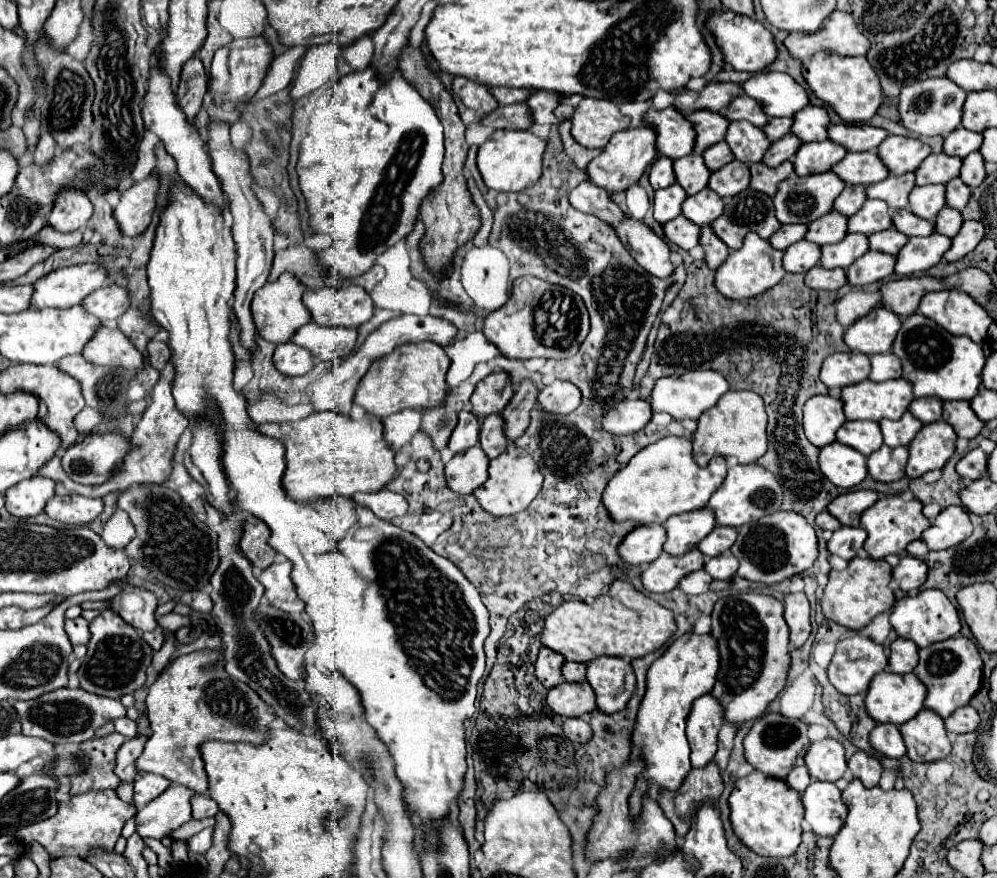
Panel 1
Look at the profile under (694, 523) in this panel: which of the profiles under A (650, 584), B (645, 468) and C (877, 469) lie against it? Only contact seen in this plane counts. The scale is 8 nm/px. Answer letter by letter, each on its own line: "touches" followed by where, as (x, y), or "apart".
A: touches (678, 556)
B: touches (682, 512)
C: apart

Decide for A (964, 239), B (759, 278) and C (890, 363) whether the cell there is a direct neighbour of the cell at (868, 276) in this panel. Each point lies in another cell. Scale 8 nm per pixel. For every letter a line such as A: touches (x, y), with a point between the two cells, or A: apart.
A: apart
B: apart
C: apart

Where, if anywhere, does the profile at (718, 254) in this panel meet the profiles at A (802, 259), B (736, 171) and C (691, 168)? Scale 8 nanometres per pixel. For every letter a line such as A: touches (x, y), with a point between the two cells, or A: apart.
A: apart
B: apart
C: apart

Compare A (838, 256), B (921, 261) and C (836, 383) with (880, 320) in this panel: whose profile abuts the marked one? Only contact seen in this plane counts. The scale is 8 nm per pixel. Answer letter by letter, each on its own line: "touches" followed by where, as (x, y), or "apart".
A: apart
B: apart
C: touches (860, 352)

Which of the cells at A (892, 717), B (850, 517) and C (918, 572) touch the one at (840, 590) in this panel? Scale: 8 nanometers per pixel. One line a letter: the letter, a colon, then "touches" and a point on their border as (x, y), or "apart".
A: apart
B: apart
C: touches (891, 575)

